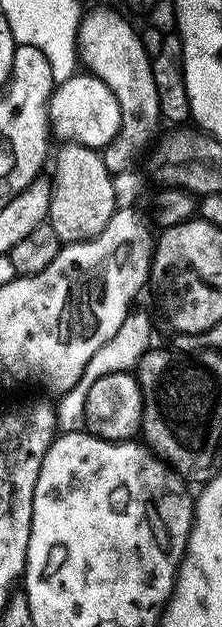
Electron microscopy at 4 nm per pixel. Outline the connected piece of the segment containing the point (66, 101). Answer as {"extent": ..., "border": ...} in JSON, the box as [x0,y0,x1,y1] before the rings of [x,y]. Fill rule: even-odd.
{"extent":[48,71,120,151],"border":[[[84,71],[70,79],[59,82],[53,88],[48,100],[48,124],[53,138],[73,145],[85,145],[97,151],[103,151],[118,135],[120,109],[118,100],[100,78]]]}

